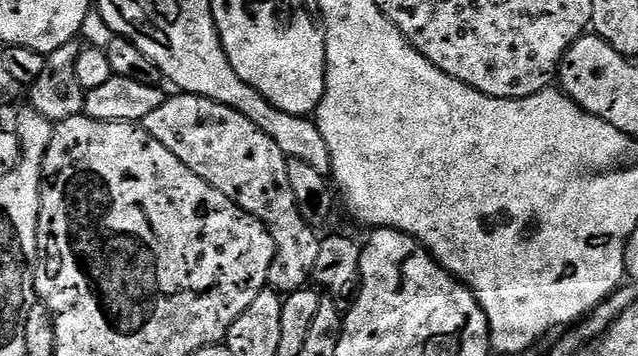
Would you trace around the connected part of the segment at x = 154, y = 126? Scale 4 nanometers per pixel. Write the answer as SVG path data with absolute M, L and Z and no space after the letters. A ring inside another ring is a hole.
M172 93L162 105L158 105L158 109L154 109L154 113L150 113L150 117L144 119L142 126L150 133L150 137L154 137L154 141L162 141L162 145L166 145L166 149L170 149L170 153L174 153L174 157L178 157L178 161L190 169L190 173L198 173L202 181L214 185L218 193L226 193L234 205L267 225L276 246L276 259L270 265L268 274L268 287L271 290L287 293L309 286L314 265L318 261L321 236L298 209L294 189L290 189L288 156L278 149L278 145L274 145L274 141L270 141L270 137L266 137L266 133L262 133L262 129L258 129L258 125L254 125L254 121L250 121L250 117L238 113L238 109L230 109L230 105L222 105L201 95Z

